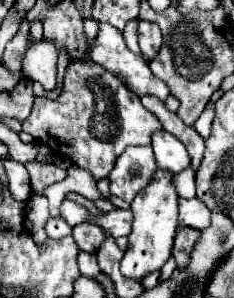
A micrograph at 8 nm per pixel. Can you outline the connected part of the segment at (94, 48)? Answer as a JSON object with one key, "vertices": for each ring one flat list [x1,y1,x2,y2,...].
{"vertices":[[97,22,99,24,99,34,95,36,91,48,87,50,87,58,105,66,107,70,111,70,117,78,121,78,121,82,131,90,135,92,137,96,145,96,145,94,153,94,161,100,167,100,171,96,167,84,163,84,163,80,159,80,151,70,149,70,149,62,145,58,139,58,135,56,127,46,125,46,125,40,123,40,123,34,121,30,117,30,115,26,111,24,103,24,103,22]]}

